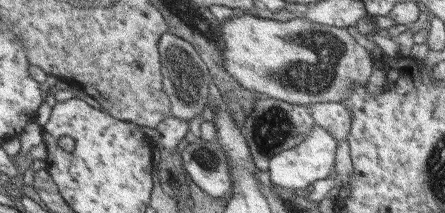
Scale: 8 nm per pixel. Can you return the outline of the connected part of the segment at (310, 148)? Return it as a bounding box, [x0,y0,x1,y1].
[265,123,337,190]

